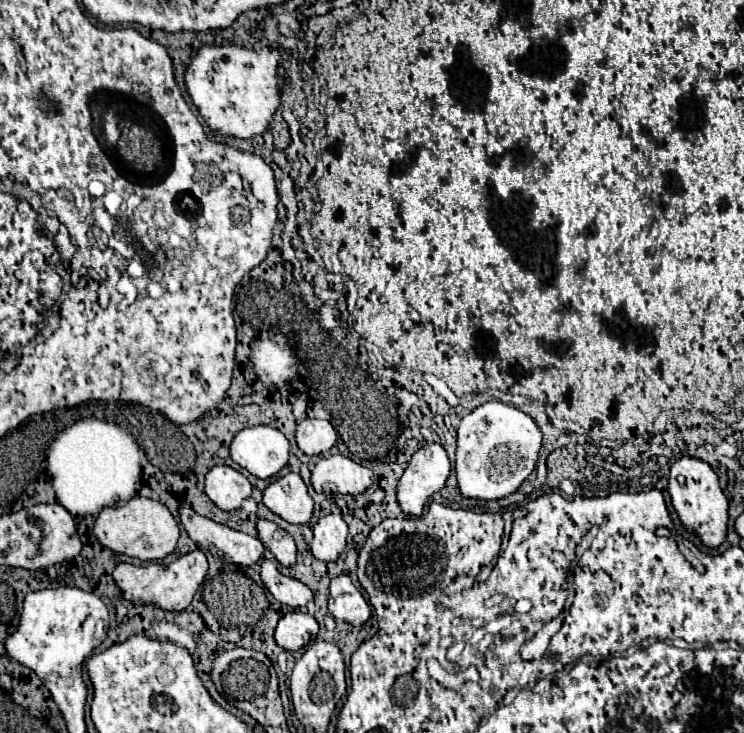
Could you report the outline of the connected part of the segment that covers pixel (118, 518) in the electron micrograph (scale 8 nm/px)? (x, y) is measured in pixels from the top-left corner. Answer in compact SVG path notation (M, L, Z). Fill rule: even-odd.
M138 496L128 500L120 508L104 508L94 524L94 536L102 546L118 554L126 554L140 560L160 560L174 552L180 532L178 522L164 504Z

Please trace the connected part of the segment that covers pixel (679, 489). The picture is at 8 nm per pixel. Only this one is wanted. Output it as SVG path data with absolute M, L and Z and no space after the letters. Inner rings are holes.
M690 456L676 460L670 466L668 492L670 492L672 504L674 504L680 520L682 520L682 524L688 530L696 532L700 536L702 544L706 544L710 548L718 548L726 538L728 498L722 492L720 482L718 482L718 474L710 468L710 464L700 460L700 458L690 458Z

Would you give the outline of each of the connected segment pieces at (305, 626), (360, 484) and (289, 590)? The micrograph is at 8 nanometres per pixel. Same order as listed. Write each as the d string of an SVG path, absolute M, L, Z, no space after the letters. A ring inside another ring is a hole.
M288 612L280 618L274 638L278 646L284 650L302 650L308 646L312 640L316 640L318 634L318 622L306 612Z
M334 454L324 456L314 464L310 482L316 492L360 494L370 488L372 472L342 454Z
M264 558L260 566L262 566L260 568L262 582L266 584L266 588L270 590L270 594L278 602L294 606L294 608L302 608L302 606L306 606L308 602L314 600L314 594L312 594L312 590L306 584L302 584L296 578L280 574L280 570L274 566L274 562Z

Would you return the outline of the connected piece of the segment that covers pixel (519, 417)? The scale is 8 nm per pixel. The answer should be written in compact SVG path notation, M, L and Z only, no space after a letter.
M486 402L466 414L458 430L456 474L460 492L466 498L500 500L518 490L518 486L534 472L542 432L538 424L524 412L504 402Z

